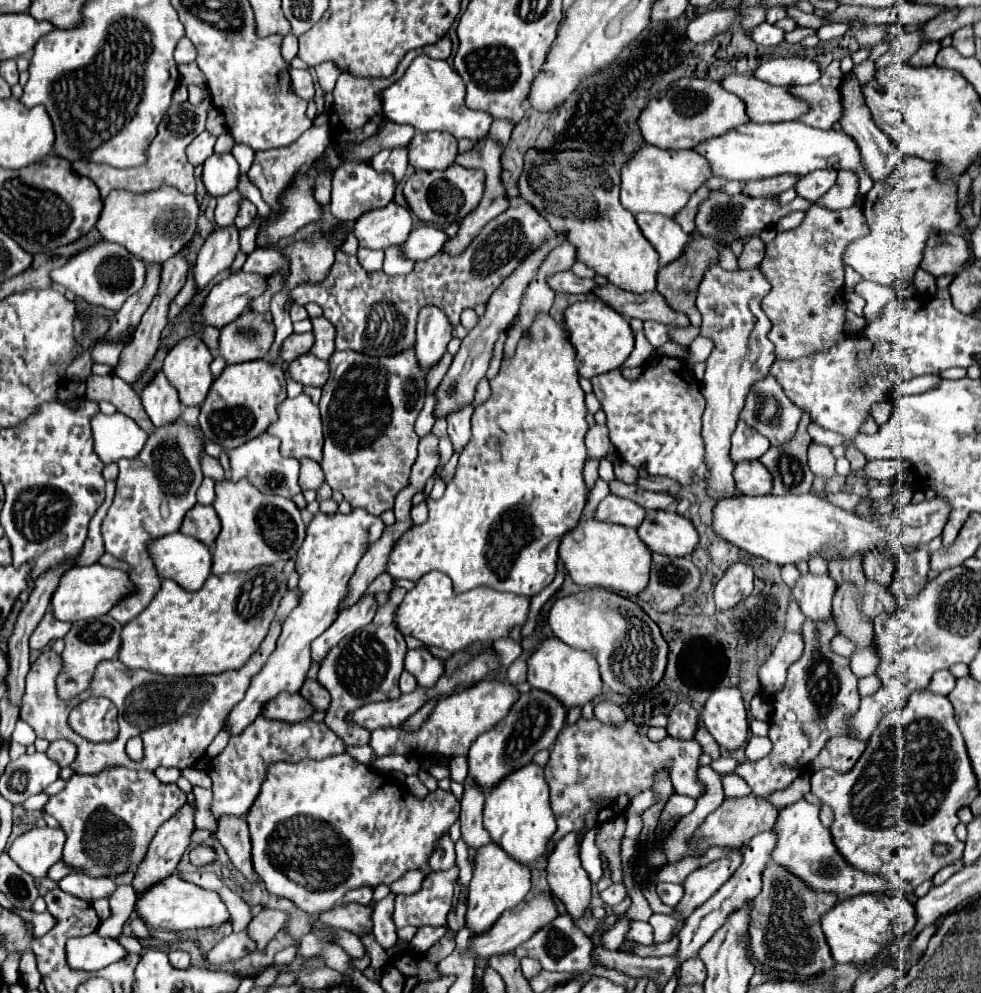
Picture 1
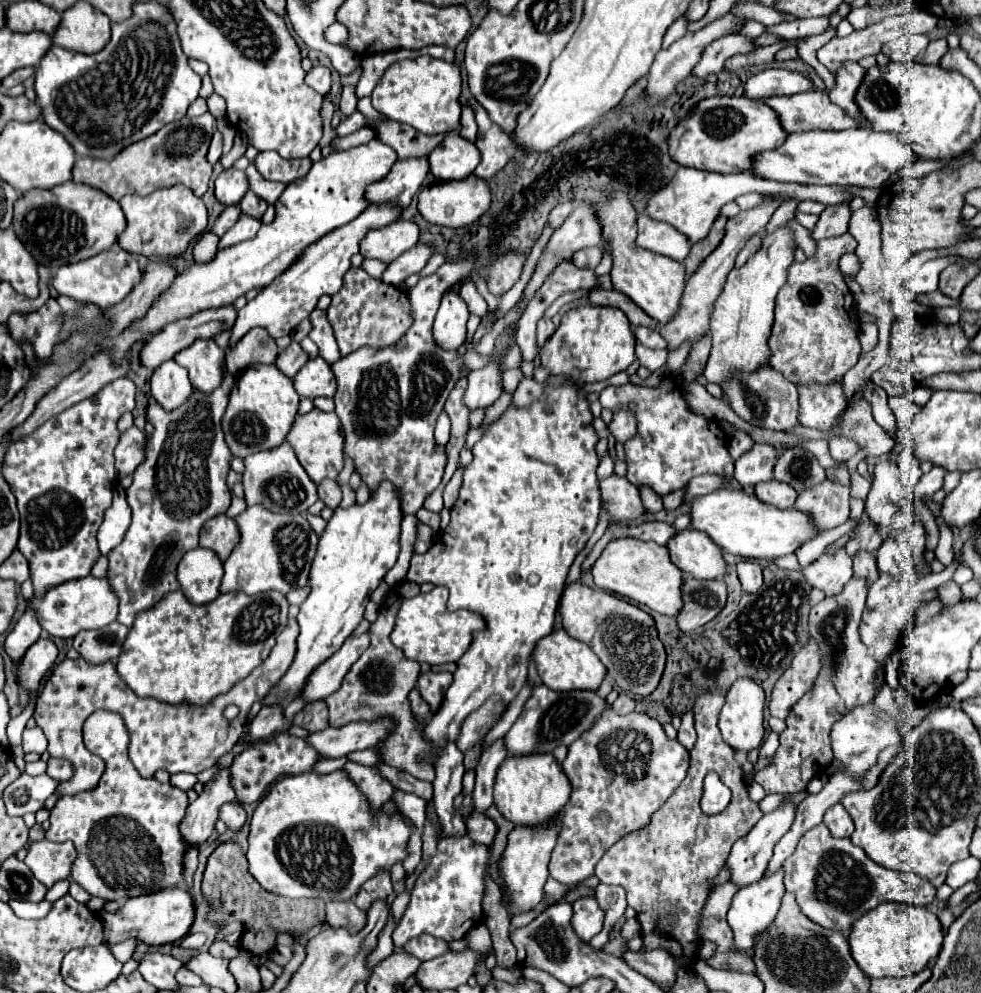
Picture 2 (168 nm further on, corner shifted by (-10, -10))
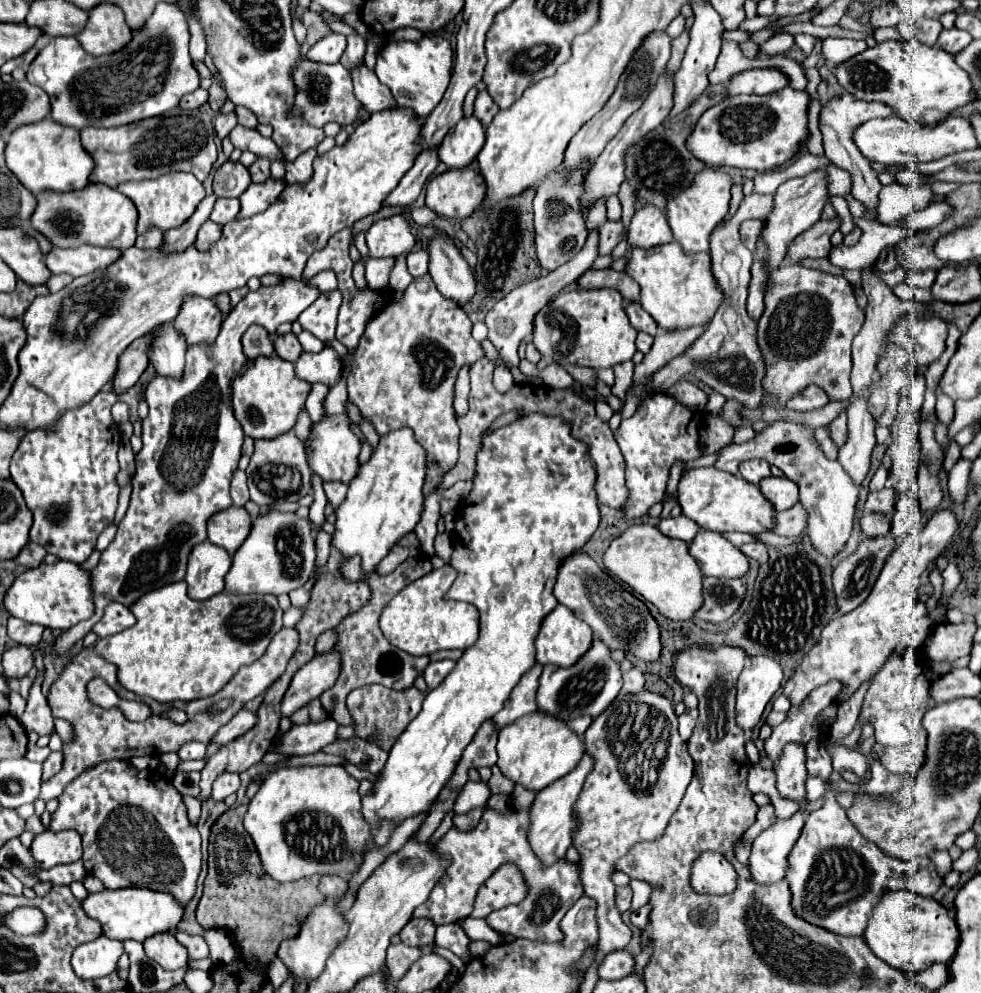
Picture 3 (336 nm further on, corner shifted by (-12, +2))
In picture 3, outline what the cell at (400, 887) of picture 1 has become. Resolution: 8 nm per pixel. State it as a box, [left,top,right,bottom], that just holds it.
[344,762,379,783]

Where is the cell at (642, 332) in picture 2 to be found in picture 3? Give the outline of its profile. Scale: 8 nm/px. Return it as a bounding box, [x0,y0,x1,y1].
[625,302,657,336]

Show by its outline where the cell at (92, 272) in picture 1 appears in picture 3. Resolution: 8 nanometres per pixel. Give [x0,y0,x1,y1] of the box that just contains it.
[45,246,121,278]

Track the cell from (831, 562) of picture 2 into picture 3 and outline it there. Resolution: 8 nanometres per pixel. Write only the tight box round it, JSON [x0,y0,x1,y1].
[713,422,859,558]

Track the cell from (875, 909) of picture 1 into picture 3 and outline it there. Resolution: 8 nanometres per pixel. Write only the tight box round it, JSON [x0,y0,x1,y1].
[863,892,959,972]

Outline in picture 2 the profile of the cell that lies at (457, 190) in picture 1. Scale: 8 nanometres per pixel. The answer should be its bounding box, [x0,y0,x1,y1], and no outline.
[419,174,491,228]

